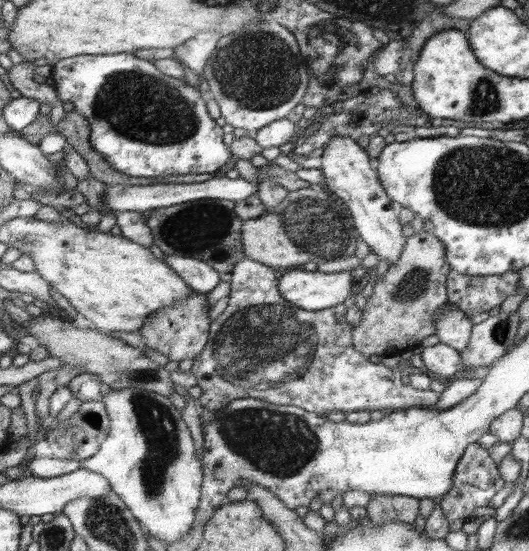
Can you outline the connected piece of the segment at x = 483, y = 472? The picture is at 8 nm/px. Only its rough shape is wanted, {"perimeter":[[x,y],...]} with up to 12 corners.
{"perimeter":[[477,442],[438,500],[448,518],[470,521],[500,489],[488,489],[488,451]]}

